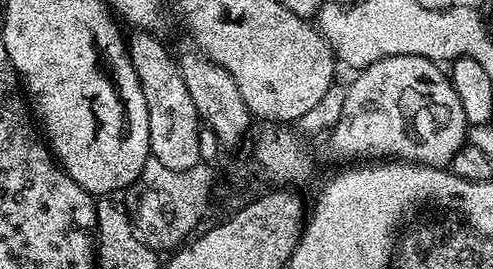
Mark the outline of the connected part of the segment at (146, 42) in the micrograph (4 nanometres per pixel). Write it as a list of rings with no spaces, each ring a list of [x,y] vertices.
[[[135,30],[126,37],[127,53],[133,62],[133,70],[141,82],[141,94],[145,94],[145,106],[149,106],[149,146],[151,155],[162,165],[171,168],[191,168],[200,163],[199,128],[201,121],[193,98],[189,98],[189,86],[181,78],[179,61],[158,40],[151,30]]]

